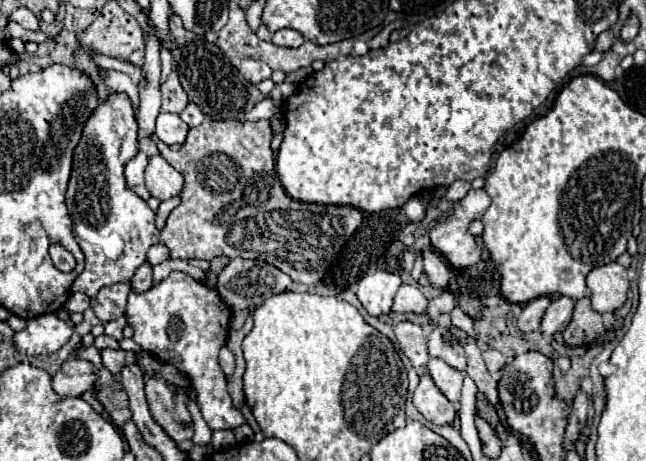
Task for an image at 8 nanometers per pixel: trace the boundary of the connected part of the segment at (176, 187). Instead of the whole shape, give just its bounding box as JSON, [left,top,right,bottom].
[145,156,183,202]

